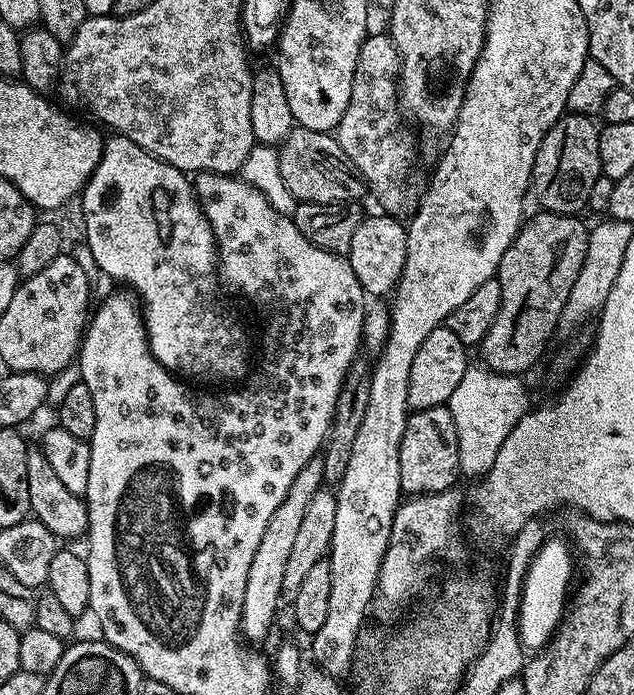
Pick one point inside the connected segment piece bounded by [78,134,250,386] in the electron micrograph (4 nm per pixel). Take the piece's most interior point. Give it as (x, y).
(142, 220)

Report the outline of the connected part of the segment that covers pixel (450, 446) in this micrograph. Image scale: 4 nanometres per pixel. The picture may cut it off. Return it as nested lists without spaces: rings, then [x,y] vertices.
[[[439,404],[421,412],[413,411],[409,415],[398,454],[398,470],[401,493],[408,496],[425,496],[431,492],[446,492],[457,487],[456,476],[461,475],[458,433],[447,406]]]

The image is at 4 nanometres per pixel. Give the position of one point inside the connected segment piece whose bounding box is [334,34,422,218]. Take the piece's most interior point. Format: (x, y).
(384, 152)

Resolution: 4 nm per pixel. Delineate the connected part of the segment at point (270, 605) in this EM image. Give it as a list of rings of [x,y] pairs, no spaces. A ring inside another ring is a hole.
[[[317,458],[309,462],[306,466],[302,466],[302,470],[298,470],[298,478],[294,478],[294,482],[290,485],[290,490],[286,490],[286,498],[282,498],[282,506],[278,506],[278,510],[274,510],[273,516],[270,518],[270,522],[266,526],[266,531],[262,533],[262,542],[258,542],[258,551],[254,554],[254,562],[250,562],[250,574],[246,574],[246,595],[242,597],[242,614],[240,615],[240,631],[243,639],[248,642],[256,642],[252,640],[264,640],[268,636],[268,631],[272,628],[272,623],[276,620],[276,607],[279,606],[280,600],[284,596],[282,590],[282,573],[286,570],[286,561],[290,558],[292,552],[293,543],[298,534],[298,530],[302,523],[302,517],[306,514],[306,505],[310,503],[310,498],[314,498],[316,492],[321,491],[322,485],[324,484],[324,462],[323,459]]]

